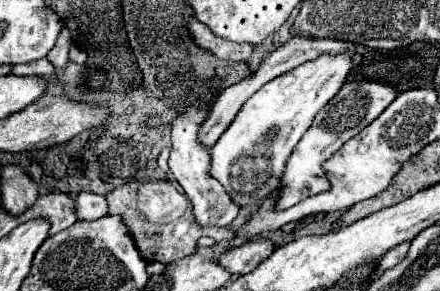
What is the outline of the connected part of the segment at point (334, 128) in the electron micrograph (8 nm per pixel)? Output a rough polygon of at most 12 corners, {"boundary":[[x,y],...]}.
{"boundary":[[344,84],[316,114],[280,176],[274,208],[328,190],[322,164],[396,90]]}

